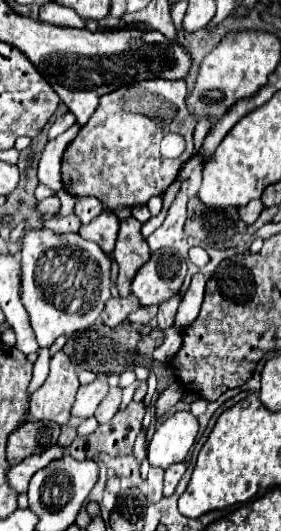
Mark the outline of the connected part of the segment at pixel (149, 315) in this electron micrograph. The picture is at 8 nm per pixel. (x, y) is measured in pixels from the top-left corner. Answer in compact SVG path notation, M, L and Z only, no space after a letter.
M141 306L139 310L131 312L129 320L131 320L131 324L141 326L141 324L149 324L155 318L155 314L157 314L157 306Z

